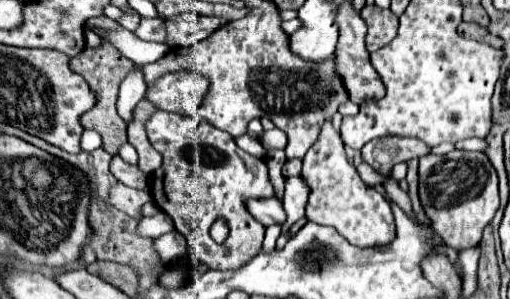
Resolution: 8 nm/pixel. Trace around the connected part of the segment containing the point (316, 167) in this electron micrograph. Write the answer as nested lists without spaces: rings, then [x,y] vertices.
[[[330,120],[322,124],[316,144],[306,152],[300,176],[310,190],[306,202],[306,218],[310,222],[336,226],[336,230],[342,236],[346,236],[352,244],[364,248],[388,244],[394,240],[396,228],[390,202],[380,190],[360,180],[356,168],[348,162],[344,154],[344,144],[340,140],[340,134],[334,130]]]

